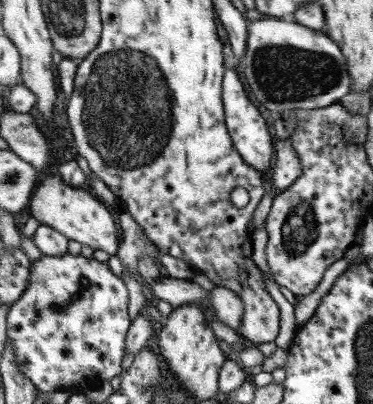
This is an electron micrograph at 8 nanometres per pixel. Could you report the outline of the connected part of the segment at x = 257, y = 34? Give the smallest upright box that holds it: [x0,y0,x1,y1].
[240,17,353,116]

